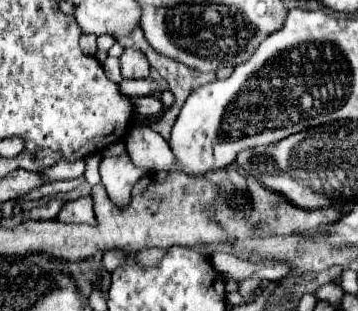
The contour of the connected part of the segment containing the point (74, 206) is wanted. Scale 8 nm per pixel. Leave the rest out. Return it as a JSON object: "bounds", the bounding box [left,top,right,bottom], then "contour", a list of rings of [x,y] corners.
{"bounds":[57,196,95,224],"contour":[[[83,196],[83,198],[77,198],[73,202],[67,202],[67,206],[63,206],[63,210],[61,210],[61,216],[57,216],[57,218],[61,222],[69,222],[69,224],[93,224],[95,222],[93,198],[91,196]]]}

